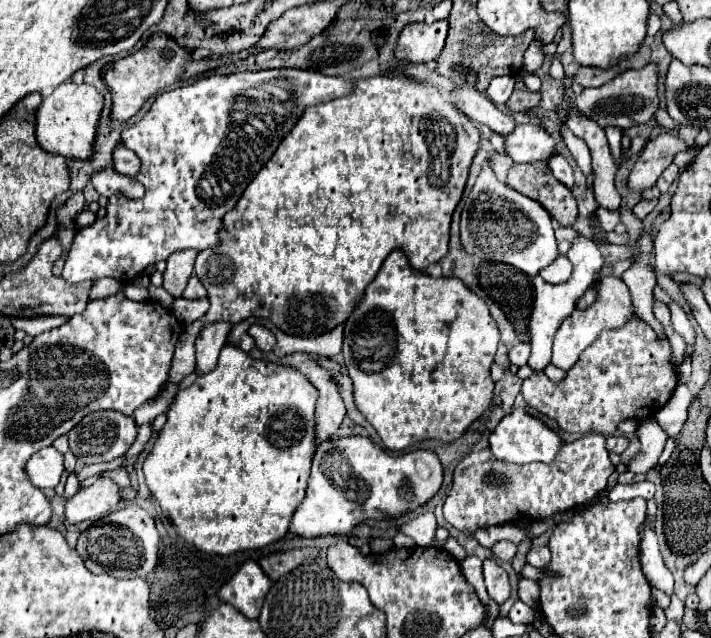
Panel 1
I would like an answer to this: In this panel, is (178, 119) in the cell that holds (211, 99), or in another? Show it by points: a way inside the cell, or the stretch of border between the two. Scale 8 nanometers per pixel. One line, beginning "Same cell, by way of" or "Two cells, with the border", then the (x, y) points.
Same cell, by way of (190, 112)

